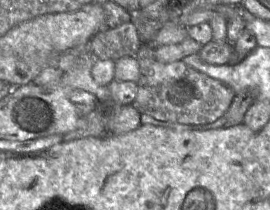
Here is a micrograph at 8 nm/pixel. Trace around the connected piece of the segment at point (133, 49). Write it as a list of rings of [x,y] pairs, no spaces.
[[[130,21],[115,28],[103,28],[90,39],[90,52],[96,59],[114,62],[125,56],[136,57],[143,45]]]

